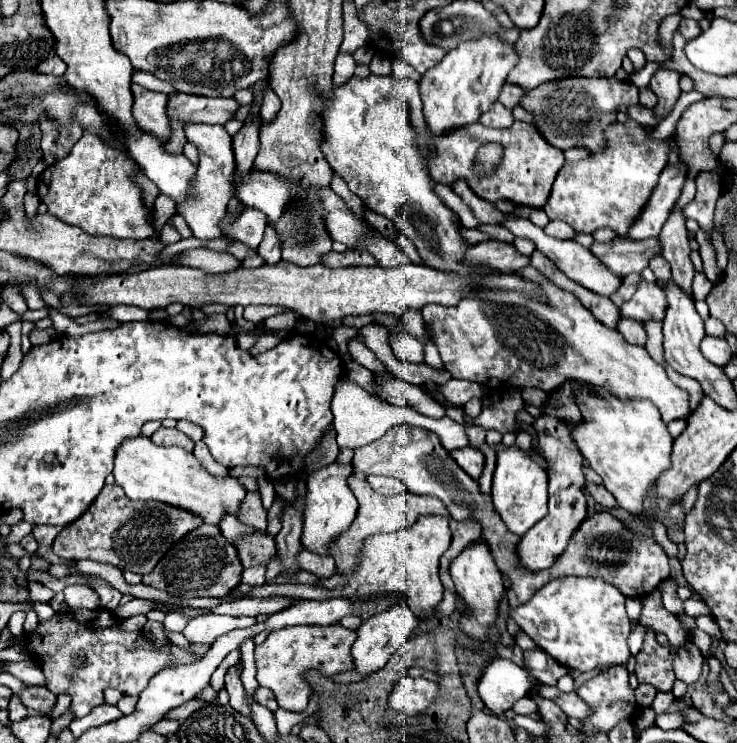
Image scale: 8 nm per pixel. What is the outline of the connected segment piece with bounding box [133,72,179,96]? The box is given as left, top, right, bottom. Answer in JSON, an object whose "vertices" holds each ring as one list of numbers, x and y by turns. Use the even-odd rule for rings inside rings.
{"vertices":[[137,72,133,74,133,82,149,88,149,90,157,90,157,92,163,92,167,96,173,96,173,94,179,94,179,90,171,84,171,82,165,82,165,80,159,80,157,76,149,74,149,72]]}

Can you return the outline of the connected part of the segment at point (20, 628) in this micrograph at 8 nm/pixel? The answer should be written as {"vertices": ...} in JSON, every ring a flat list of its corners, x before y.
{"vertices":[[17,611,11,615,7,626,9,627,12,635,17,637,24,633,25,613,23,611]]}

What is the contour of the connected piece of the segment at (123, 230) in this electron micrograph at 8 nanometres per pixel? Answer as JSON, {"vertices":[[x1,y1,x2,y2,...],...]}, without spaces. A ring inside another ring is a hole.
{"vertices":[[85,134,77,140,71,154,59,164,51,164,37,178,37,196,47,204,49,214,65,224,77,226,91,236,113,238,153,238,155,230,143,206,139,186,131,180,135,164,117,150,103,144,97,136]]}

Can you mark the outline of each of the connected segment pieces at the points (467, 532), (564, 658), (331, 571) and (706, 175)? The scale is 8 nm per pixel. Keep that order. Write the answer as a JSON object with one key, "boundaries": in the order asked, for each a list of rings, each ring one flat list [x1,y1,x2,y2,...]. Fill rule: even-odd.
{"boundaries":[[[449,520,452,540,449,549,440,558,440,569,448,570,450,562,463,550,469,542,481,540,479,524,475,520]],[[557,578,545,584,531,602,511,610,511,618,531,640,565,668,591,672,603,664,627,664,631,658,627,634,632,630,625,614,625,596,605,580],[579,600,587,600,579,606]],[[303,546,297,555,297,562,302,570,309,571,318,577,329,578,336,574,335,561,331,556,317,556]],[[700,171,695,176,695,186,697,186,697,194,693,202,689,202,683,208,683,216,697,220,701,228,711,232,715,202,721,194,721,178,715,171]]]}

